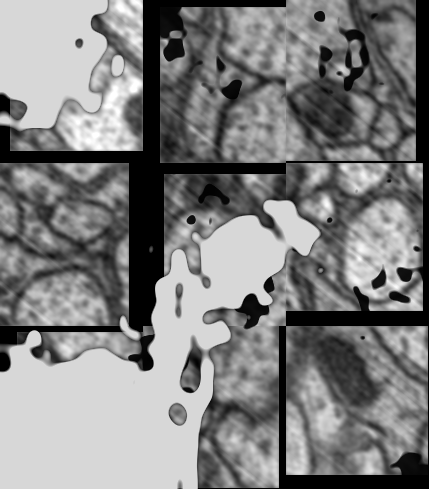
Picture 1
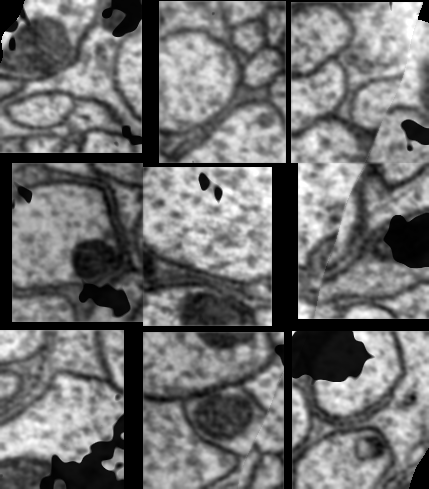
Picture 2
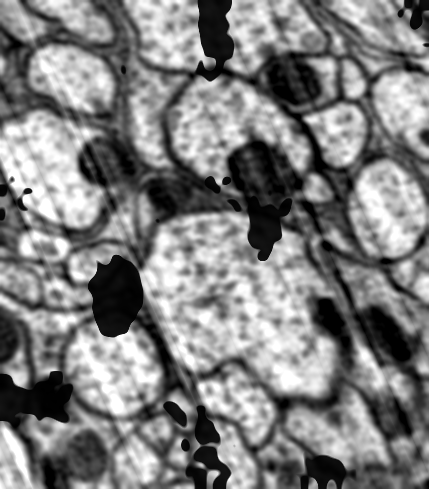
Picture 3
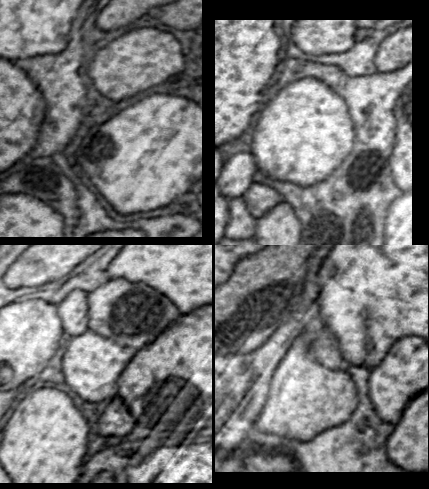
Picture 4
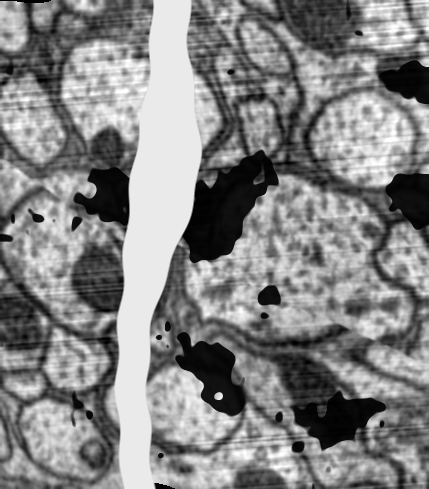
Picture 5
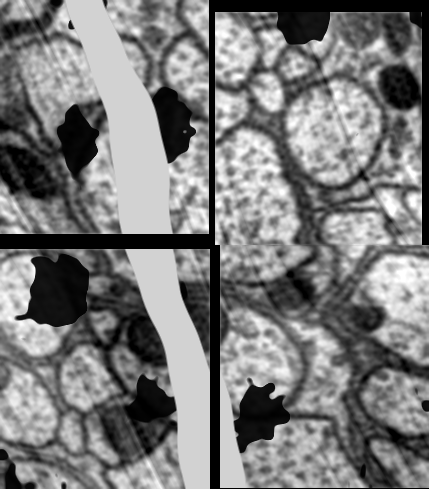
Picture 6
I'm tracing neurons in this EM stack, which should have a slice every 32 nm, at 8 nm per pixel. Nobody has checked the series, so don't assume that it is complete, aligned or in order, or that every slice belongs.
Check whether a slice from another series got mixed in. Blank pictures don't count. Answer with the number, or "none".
none

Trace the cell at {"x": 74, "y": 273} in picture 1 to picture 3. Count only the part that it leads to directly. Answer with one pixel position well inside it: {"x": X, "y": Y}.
{"x": 113, "y": 365}

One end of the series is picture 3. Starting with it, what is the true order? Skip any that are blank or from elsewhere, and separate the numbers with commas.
3, 1, 2, 5, 4, 6

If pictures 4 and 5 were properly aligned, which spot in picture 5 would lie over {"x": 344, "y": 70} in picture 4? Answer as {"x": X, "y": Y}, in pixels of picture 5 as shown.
{"x": 293, "y": 103}

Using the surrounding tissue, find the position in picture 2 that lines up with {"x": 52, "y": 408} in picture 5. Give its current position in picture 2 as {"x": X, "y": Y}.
{"x": 307, "y": 463}

